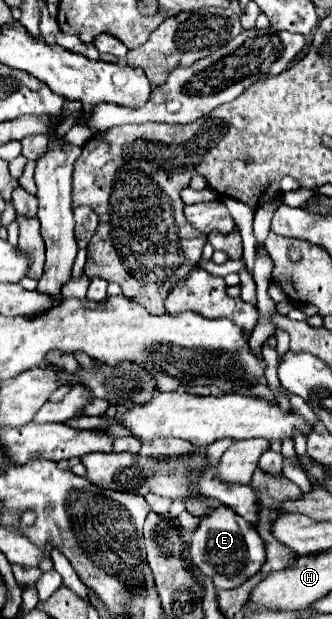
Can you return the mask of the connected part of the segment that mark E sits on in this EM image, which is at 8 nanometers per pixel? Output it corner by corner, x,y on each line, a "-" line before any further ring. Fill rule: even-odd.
220,505
200,517
200,525
190,535
190,557
196,567
212,579
216,589
236,589
262,571
266,563
266,543
252,523

